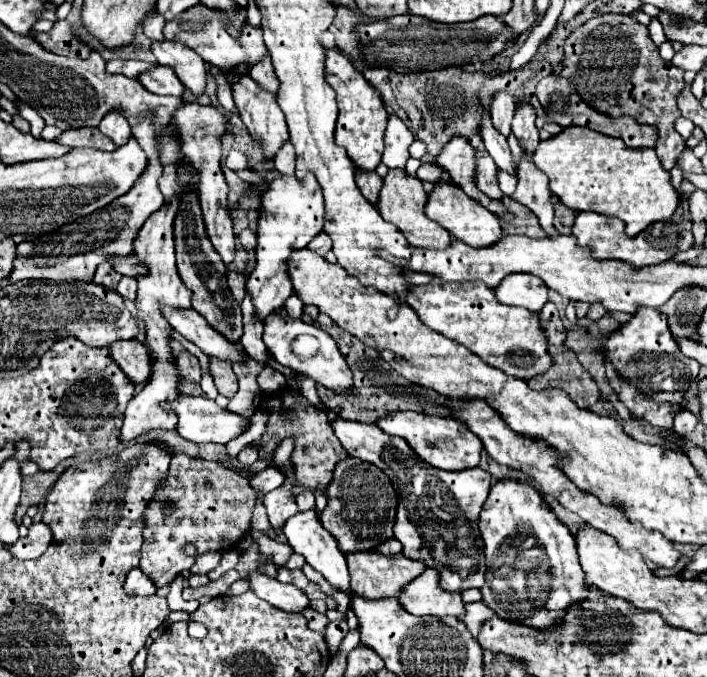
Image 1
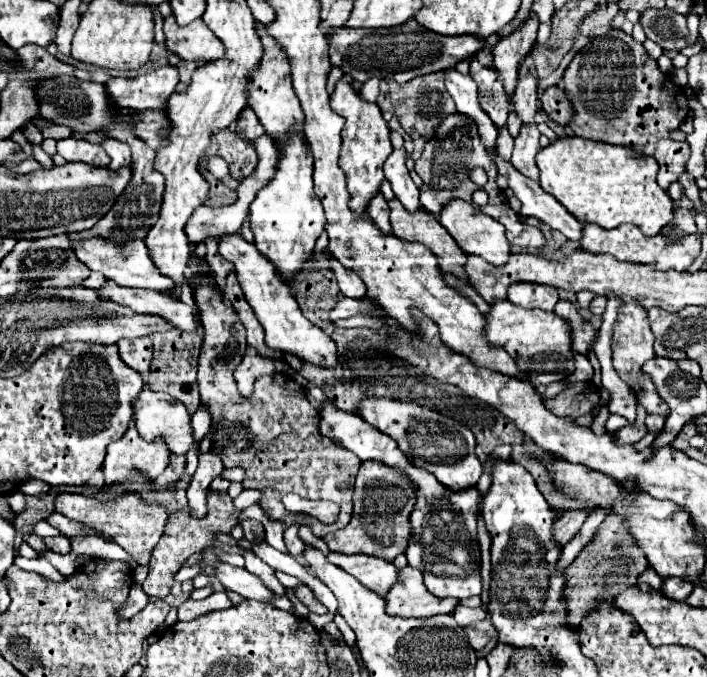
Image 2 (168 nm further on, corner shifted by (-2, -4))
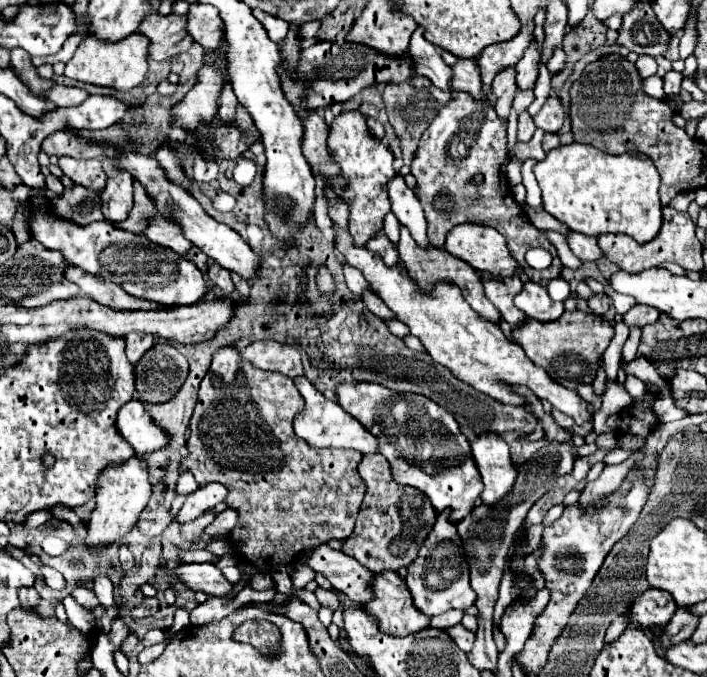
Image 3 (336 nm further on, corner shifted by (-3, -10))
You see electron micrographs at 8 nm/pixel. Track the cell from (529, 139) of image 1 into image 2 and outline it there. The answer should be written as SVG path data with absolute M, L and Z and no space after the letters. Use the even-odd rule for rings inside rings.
M520 75L516 91L512 95L512 107L522 125L536 123L538 113L538 93L536 93L536 77L534 75Z

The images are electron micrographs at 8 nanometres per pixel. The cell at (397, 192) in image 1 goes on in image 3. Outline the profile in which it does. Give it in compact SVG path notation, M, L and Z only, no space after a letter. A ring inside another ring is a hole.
M401 227L401 241L399 241L397 251L399 251L399 259L403 261L405 269L409 271L409 275L413 277L413 281L417 281L417 285L419 285L423 291L431 293L433 287L435 287L439 281L449 281L449 283L453 283L453 285L457 285L457 287L461 289L461 293L463 293L463 297L467 299L467 303L469 303L479 315L483 315L485 319L489 319L489 321L493 321L493 323L497 323L497 325L501 323L501 313L499 313L499 311L493 307L493 303L483 295L481 277L479 277L477 271L473 271L473 267L469 267L469 263L465 263L465 261L461 261L461 259L455 259L455 257L449 255L445 249L435 249L435 247L421 249L421 247L413 241L413 237L409 237L407 227Z

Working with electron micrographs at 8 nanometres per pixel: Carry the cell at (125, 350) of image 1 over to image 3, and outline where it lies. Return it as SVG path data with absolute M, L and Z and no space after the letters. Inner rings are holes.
M129 333L129 335L125 335L125 341L127 341L125 353L127 353L129 361L135 365L137 359L141 359L141 355L145 351L149 351L149 347L153 347L155 337L153 335L141 335L141 333Z

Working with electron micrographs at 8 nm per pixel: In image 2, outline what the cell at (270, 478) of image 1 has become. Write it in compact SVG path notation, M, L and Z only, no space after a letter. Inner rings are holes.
M246 489L246 491L242 491L236 499L234 499L234 505L236 505L236 509L246 509L246 507L250 507L250 505L256 505L256 503L260 503L260 491L256 489Z

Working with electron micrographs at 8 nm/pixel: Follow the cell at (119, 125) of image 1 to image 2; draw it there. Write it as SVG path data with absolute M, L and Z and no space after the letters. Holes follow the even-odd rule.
M108 137L108 139L102 141L102 147L106 149L106 153L112 159L112 163L108 165L110 169L120 169L122 165L130 165L130 149L128 149L126 143Z

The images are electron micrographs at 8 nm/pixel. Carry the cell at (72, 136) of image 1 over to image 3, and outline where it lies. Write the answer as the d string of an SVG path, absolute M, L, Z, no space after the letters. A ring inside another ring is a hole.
M61 157L59 159L59 167L63 169L63 173L75 185L87 187L87 189L97 191L97 193L101 193L105 189L107 175L101 169L101 163L95 161L95 159L91 159L91 161L77 161L77 159L71 159L71 157Z

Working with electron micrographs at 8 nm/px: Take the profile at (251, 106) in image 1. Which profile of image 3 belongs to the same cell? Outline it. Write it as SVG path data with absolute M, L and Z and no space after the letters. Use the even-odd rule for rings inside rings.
M153 215L153 219L149 219L149 227L145 227L143 235L157 245L173 249L177 255L185 255L191 249L191 241L183 237L179 227L165 221L161 215Z

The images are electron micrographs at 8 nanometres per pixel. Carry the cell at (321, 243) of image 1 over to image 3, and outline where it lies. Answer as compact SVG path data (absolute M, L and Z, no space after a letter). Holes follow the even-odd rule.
M365 289L363 291L363 301L365 301L365 305L367 305L367 309L371 309L377 317L381 317L381 319L395 319L393 317L393 311L375 295L375 293L371 293L369 289Z

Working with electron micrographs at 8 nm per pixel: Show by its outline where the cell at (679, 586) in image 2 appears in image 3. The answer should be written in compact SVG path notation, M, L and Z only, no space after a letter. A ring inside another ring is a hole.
M647 589L635 601L629 603L627 615L629 623L645 627L665 627L669 619L675 615L677 605L671 601L671 595L657 589Z

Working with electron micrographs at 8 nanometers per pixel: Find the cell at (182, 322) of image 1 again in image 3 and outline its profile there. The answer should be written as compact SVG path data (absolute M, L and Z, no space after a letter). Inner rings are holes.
M67 265L67 269L63 271L65 279L73 281L75 285L79 285L83 295L89 295L89 299L115 309L115 311L153 311L153 309L161 309L161 305L147 301L147 299L139 299L129 295L121 285L113 283L113 281L105 281L105 279L97 279L95 275L89 275L87 271L81 271L79 267Z

